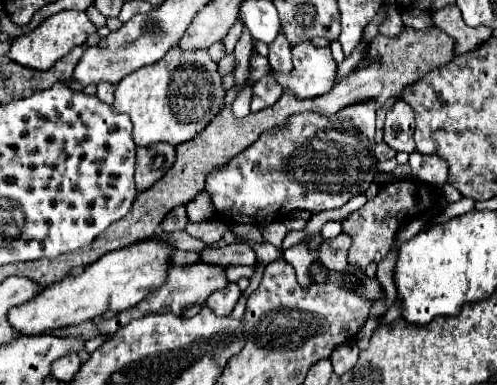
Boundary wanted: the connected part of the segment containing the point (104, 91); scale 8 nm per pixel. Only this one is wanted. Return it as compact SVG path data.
M101 82L101 84L97 86L97 98L103 98L105 104L113 104L113 94L115 94L115 86L113 86L113 84Z

